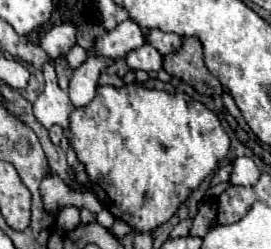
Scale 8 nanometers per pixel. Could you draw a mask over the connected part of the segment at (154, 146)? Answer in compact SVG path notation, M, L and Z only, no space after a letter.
M140 84L122 88L98 86L94 100L88 106L74 108L70 114L68 138L76 158L86 168L92 192L114 218L124 220L136 232L150 232L168 222L200 182L216 172L230 148L230 138L218 116L202 102L196 102L184 92L168 94L162 90L148 90Z

